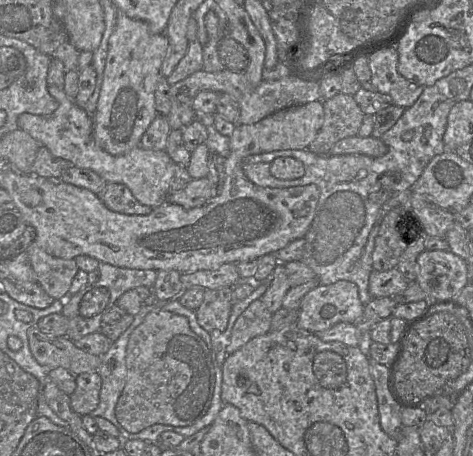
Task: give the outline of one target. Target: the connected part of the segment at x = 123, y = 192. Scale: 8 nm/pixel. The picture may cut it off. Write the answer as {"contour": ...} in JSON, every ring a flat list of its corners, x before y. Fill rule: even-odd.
{"contour":[[107,183,97,194,103,204,110,210,128,215,147,215,153,208,141,204,124,184]]}

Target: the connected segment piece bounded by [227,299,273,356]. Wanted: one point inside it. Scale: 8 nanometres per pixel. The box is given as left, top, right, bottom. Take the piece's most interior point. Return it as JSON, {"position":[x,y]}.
{"position":[255,321]}

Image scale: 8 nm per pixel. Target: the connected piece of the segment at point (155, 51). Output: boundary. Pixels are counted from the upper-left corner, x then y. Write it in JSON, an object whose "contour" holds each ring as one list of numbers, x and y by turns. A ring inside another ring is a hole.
{"contour":[[117,12,114,30,108,39,107,57,96,111,93,138,111,155,122,155,139,146,141,137,158,115,155,90,168,48,164,34,153,34,146,22]]}

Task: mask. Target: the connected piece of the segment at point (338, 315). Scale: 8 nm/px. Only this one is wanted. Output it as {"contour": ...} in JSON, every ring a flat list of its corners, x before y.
{"contour":[[339,280,330,285,318,285,304,296,296,325,315,334,341,322,354,323,362,315,363,307,359,299,358,288,353,282]]}

